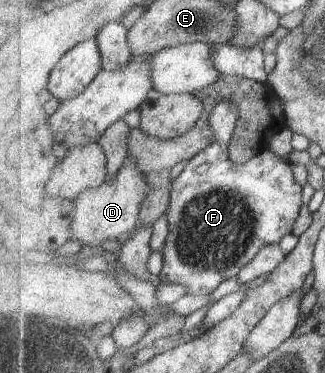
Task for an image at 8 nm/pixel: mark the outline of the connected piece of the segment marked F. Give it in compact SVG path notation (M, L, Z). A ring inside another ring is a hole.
M222 100L212 112L209 124L215 141L196 157L187 162L184 170L174 179L170 192L170 205L166 214L170 233L162 250L164 257L160 279L163 282L183 285L188 294L207 296L213 293L223 281L237 277L265 245L279 244L279 241L293 231L299 217L301 185L293 177L293 167L287 156L280 157L273 151L263 150L245 164L233 163L229 159L229 141L239 119L235 101Z

